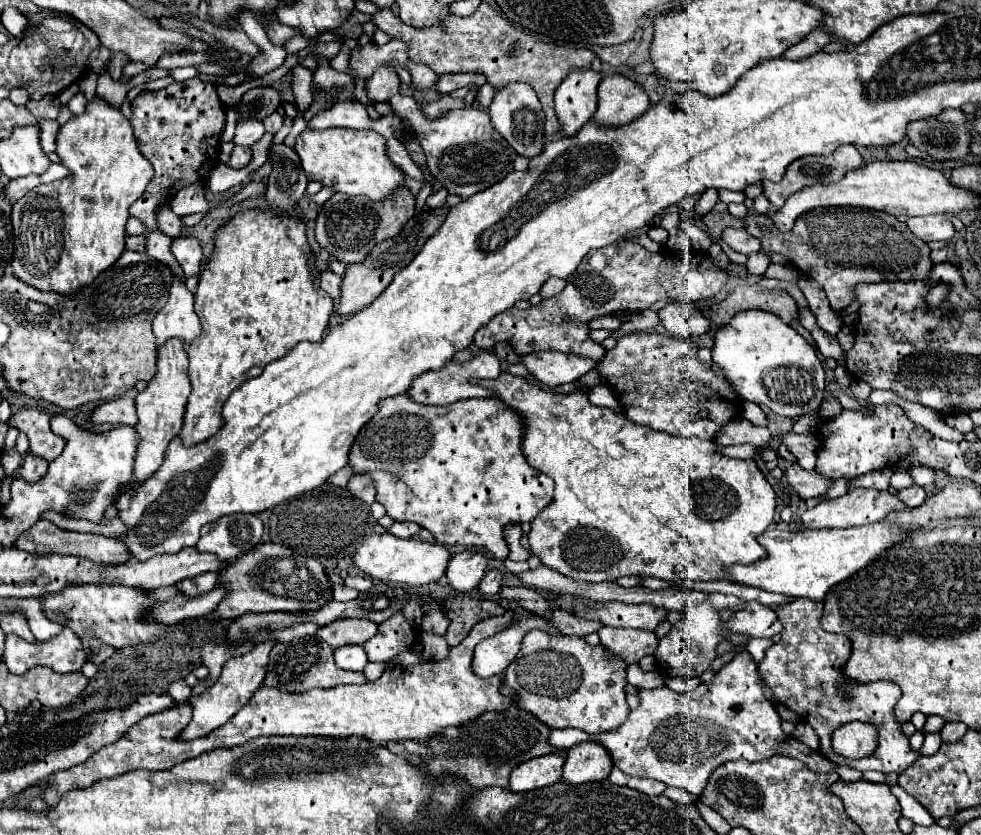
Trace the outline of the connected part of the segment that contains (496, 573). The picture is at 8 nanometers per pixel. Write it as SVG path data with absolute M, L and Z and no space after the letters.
M491 568L485 572L483 580L479 582L479 592L485 596L493 596L499 592L501 588L501 580L503 580L503 572L499 568Z

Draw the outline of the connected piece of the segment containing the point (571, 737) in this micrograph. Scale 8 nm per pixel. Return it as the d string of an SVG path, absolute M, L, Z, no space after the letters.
M563 728L563 730L553 730L551 732L551 738L549 742L557 748L563 748L563 750L569 750L571 746L579 744L579 742L587 742L591 740L591 736L587 736L587 732L583 730L575 730L575 728Z

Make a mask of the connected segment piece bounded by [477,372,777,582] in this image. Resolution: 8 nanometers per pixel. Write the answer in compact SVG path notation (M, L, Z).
M503 372L497 380L483 380L477 382L485 388L491 388L497 392L497 396L511 408L519 410L525 418L525 436L523 436L523 454L527 458L527 462L541 470L543 474L551 476L555 480L555 496L553 502L543 508L539 512L539 516L535 516L535 520L531 522L531 532L529 532L529 546L533 556L537 556L547 568L561 572L567 578L573 580L583 580L583 582L615 582L621 576L639 576L639 578L661 578L661 580L687 580L687 582L707 582L707 580L729 580L725 574L727 566L733 564L751 564L757 560L763 560L767 556L765 548L757 542L757 536L763 534L767 530L767 526L773 522L775 518L775 492L771 488L771 484L765 480L765 476L761 474L761 470L757 468L755 460L733 460L733 458L725 458L723 454L719 454L715 450L715 444L711 440L699 440L695 436L691 438L679 438L679 436L671 436L667 432L657 432L651 430L649 426L639 426L631 420L627 420L625 416L615 414L609 408L599 408L593 406L589 402L587 395L589 382L587 382L585 374L579 382L581 382L581 390L573 392L573 394L555 394L549 390L541 390L533 384L529 384L523 376L513 376L509 372Z

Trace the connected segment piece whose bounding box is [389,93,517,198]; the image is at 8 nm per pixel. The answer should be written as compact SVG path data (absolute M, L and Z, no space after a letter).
M397 93L389 99L389 103L393 112L407 120L417 132L419 144L423 144L423 152L427 156L427 166L431 174L449 190L449 194L469 198L497 184L509 172L513 172L513 162L517 158L517 152L491 126L489 114L485 110L475 110L475 108L451 110L439 120L427 120L411 97Z

